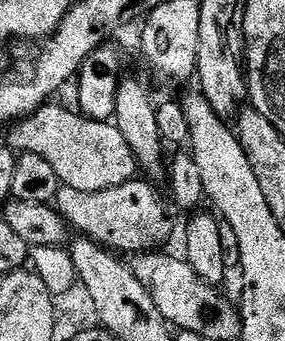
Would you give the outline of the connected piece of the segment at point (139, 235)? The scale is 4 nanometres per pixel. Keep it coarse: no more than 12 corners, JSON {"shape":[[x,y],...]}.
{"shape":[[147,182],[60,186],[72,228],[129,255],[166,246],[173,225]]}

